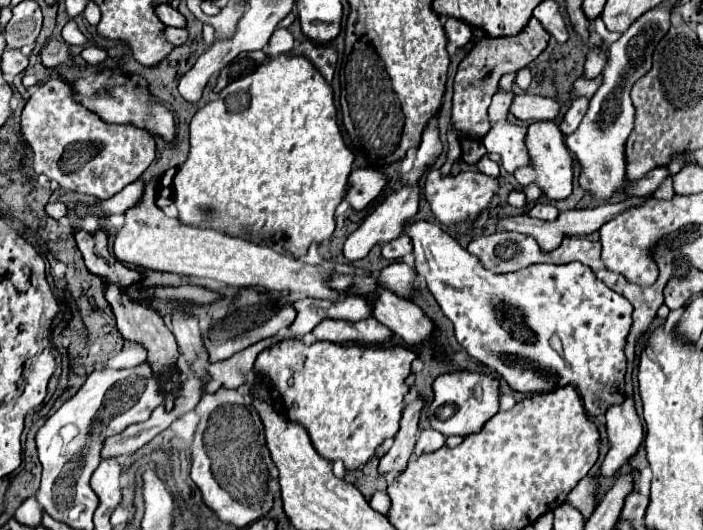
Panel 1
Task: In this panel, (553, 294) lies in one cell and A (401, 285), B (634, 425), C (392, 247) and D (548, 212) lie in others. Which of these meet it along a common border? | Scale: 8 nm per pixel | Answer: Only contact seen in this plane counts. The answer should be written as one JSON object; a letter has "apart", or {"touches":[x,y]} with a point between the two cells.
{"A":{"touches":[414,269]},"B":{"touches":[613,404]},"C":{"touches":[411,242]},"D":"apart"}

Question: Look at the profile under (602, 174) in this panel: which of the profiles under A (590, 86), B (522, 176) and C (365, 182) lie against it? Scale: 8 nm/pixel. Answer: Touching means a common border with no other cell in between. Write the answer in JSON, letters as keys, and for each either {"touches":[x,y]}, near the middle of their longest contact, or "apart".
{"A":{"touches":[597,87]},"B":{"touches":[569,151]},"C":"apart"}

